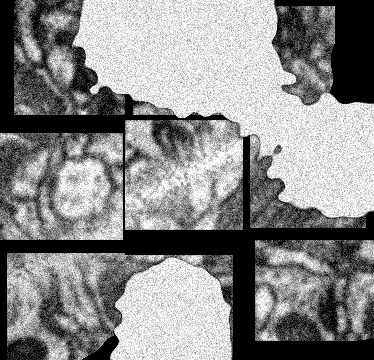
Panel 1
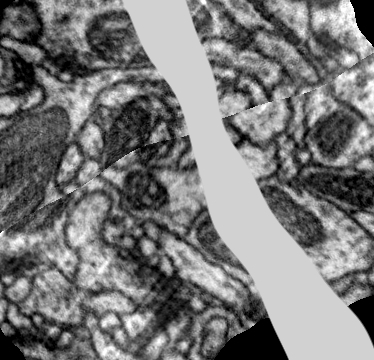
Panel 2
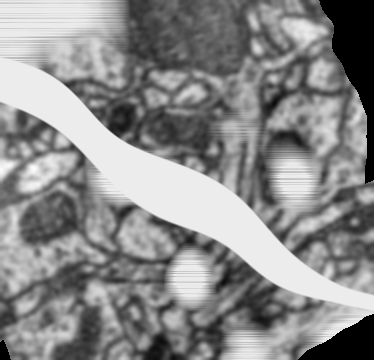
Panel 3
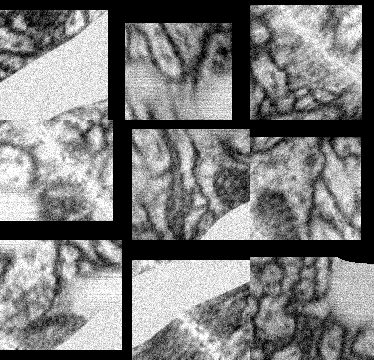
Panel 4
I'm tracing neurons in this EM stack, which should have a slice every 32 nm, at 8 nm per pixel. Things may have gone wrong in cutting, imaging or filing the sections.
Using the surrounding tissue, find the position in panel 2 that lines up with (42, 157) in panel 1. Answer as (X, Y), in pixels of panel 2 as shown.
(311, 119)

